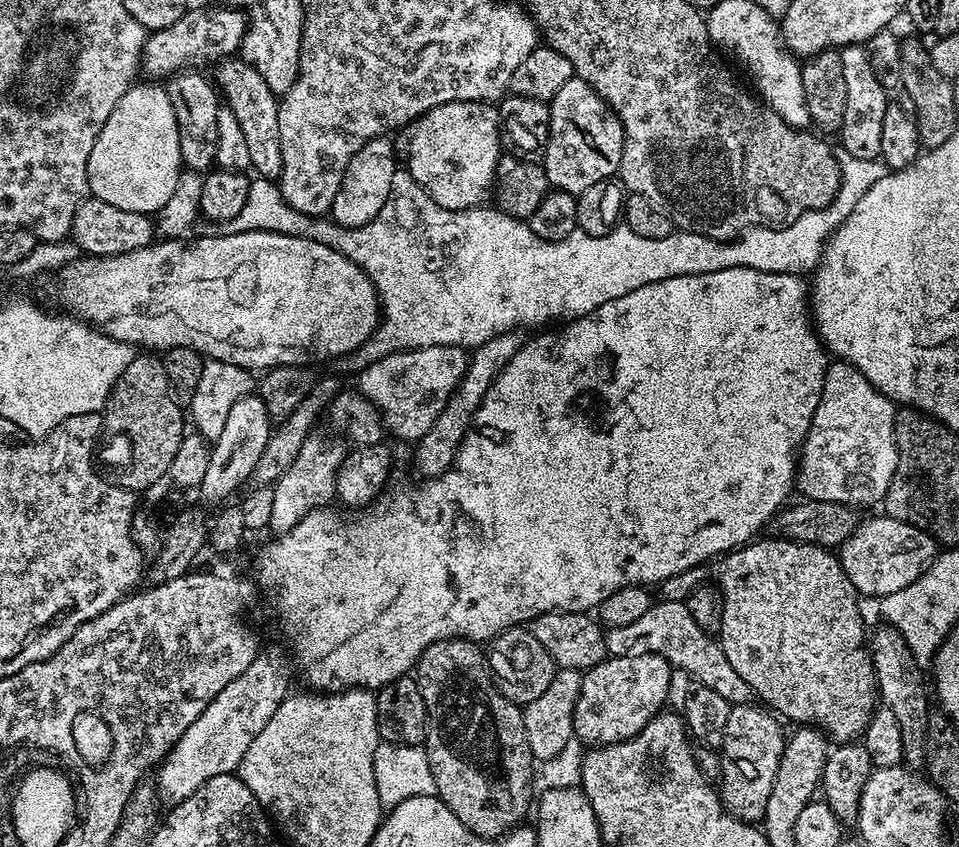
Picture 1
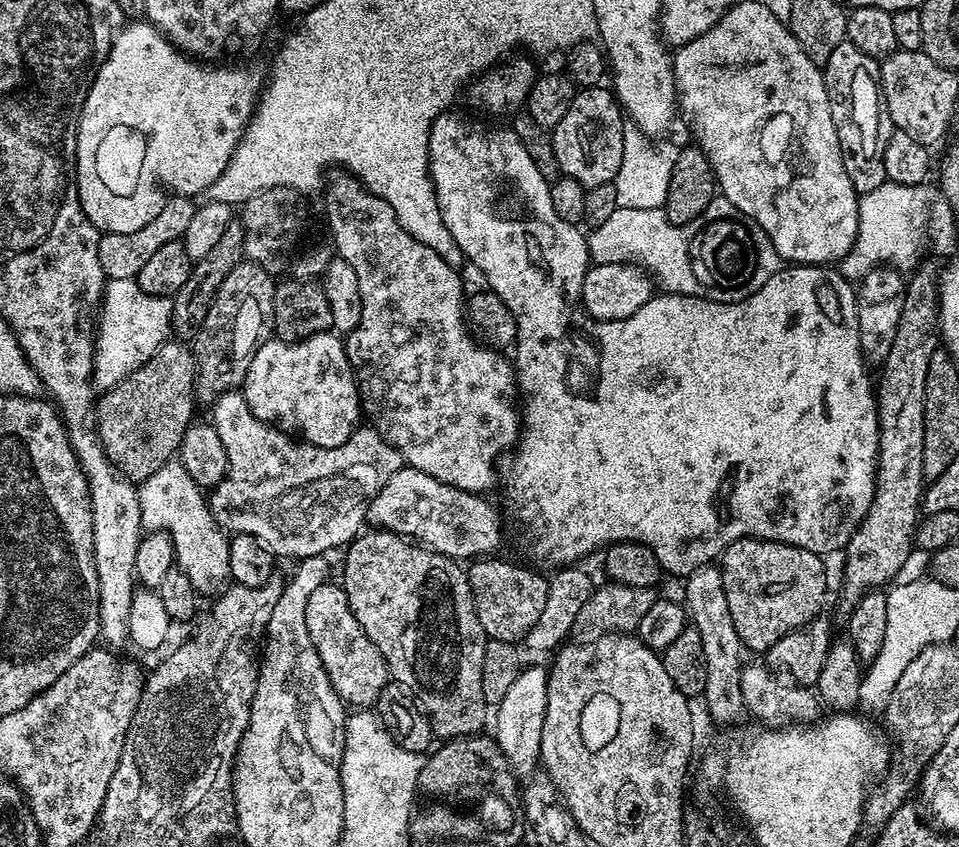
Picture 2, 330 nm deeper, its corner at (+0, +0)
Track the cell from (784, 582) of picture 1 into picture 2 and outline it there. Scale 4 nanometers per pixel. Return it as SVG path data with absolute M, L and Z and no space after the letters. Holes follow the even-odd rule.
M749 538L736 540L722 554L722 571L729 599L730 614L745 649L767 653L782 637L804 627L821 615L824 595L828 592L828 576L824 573L825 557L793 544L780 544L776 540Z

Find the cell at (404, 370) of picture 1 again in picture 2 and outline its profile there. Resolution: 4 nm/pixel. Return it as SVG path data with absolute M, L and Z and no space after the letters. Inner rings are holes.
M243 391L223 392L211 405L210 411L210 423L219 429L228 459L227 475L210 492L212 516L221 529L232 534L250 534L280 558L319 556L331 553L331 548L343 549L351 544L365 527L365 516L372 499L386 486L392 474L405 467L398 450L386 443L372 426L357 427L356 433L342 442L342 446L316 451L313 444L290 444L283 436L268 431L268 424L261 422L248 409Z

